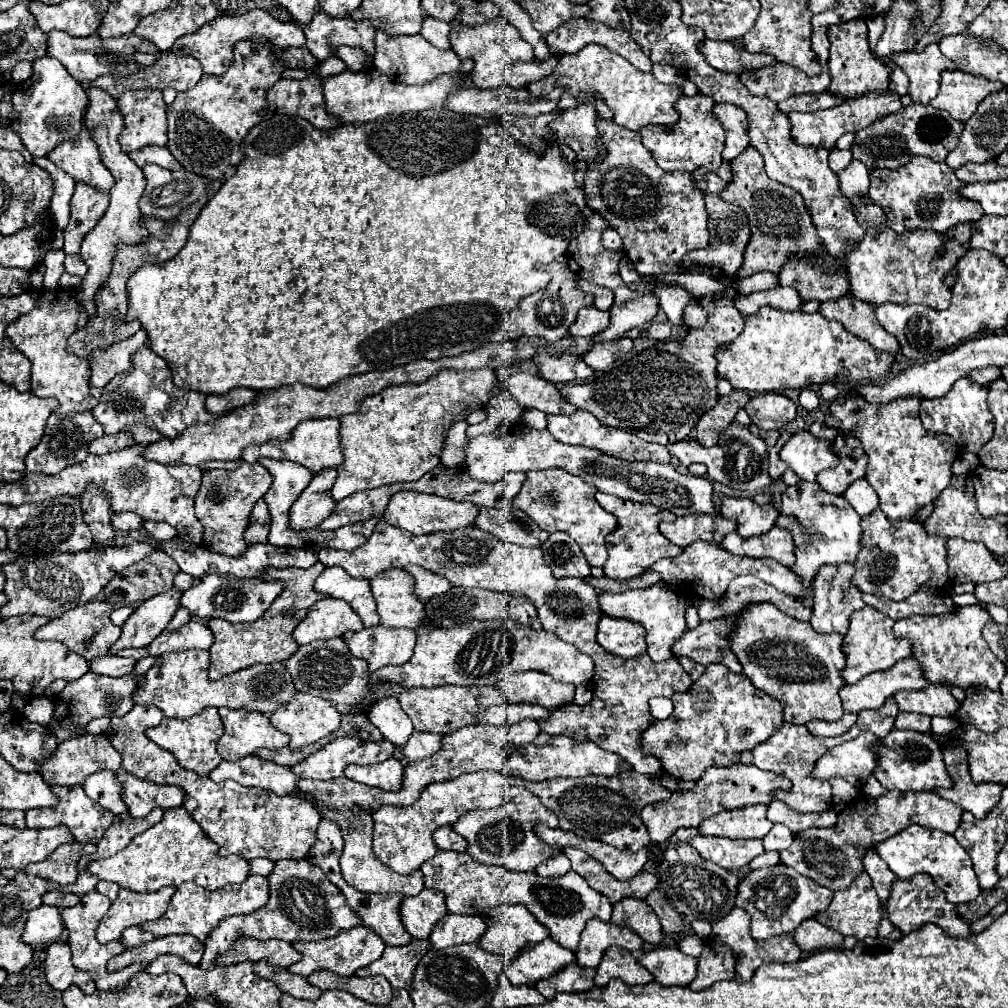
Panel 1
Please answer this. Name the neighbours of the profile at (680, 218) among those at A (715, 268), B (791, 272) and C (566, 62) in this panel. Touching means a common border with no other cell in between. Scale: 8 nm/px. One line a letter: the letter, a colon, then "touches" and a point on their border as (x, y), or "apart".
A: touches (708, 232)
B: apart
C: touches (624, 127)

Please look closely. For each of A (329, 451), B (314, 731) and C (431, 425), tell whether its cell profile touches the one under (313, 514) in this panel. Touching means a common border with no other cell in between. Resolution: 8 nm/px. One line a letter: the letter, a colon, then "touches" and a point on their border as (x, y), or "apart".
A: touches (323, 470)
B: apart
C: touches (332, 485)

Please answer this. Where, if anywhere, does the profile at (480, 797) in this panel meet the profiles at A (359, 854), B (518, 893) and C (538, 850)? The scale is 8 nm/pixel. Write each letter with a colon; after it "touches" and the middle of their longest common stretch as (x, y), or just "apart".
A: touches (379, 858)
B: touches (428, 859)
C: touches (483, 808)

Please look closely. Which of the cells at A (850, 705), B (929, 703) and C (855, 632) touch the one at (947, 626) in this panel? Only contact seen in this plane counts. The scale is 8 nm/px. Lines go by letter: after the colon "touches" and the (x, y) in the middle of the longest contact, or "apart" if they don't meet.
A: touches (922, 668)
B: touches (941, 683)
C: touches (902, 638)

